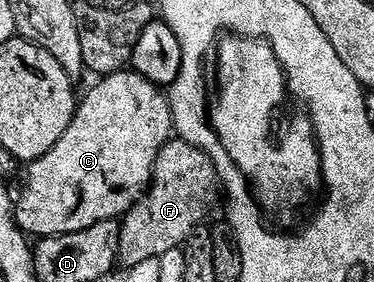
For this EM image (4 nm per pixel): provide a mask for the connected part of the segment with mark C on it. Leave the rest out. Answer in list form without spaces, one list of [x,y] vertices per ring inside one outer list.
[[[132,71],[110,73],[89,94],[80,98],[77,114],[71,127],[63,131],[63,139],[39,160],[28,166],[25,186],[17,193],[16,216],[18,227],[33,239],[62,237],[68,233],[82,233],[95,223],[124,218],[149,188],[153,168],[159,151],[174,136],[173,116],[166,90],[160,85],[143,79]]]

